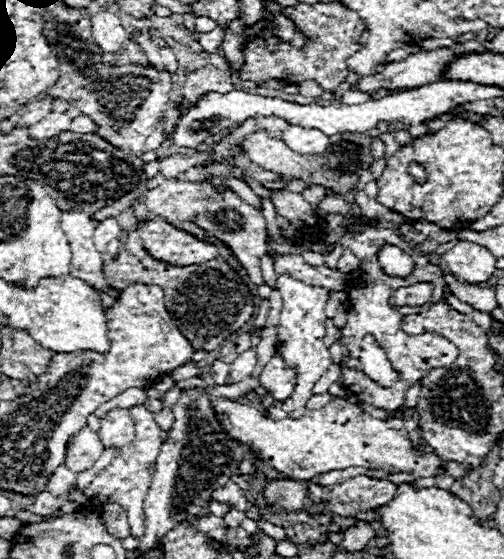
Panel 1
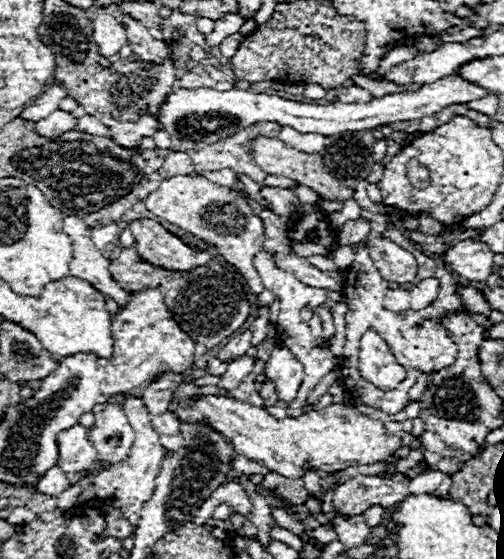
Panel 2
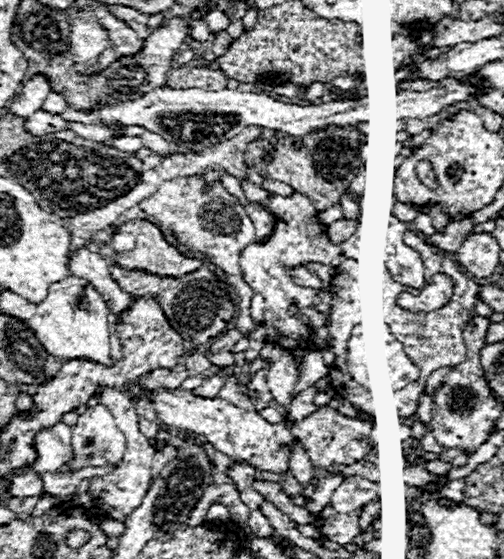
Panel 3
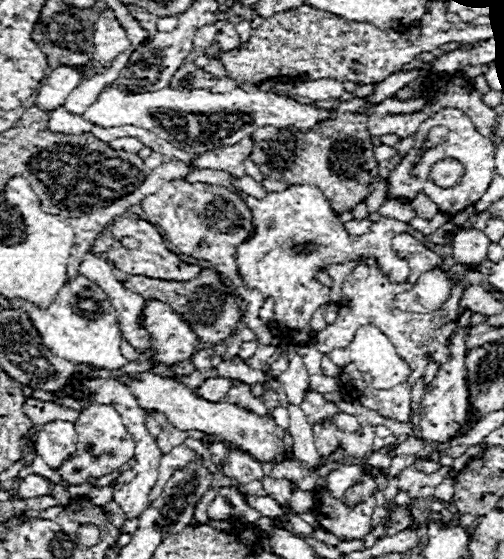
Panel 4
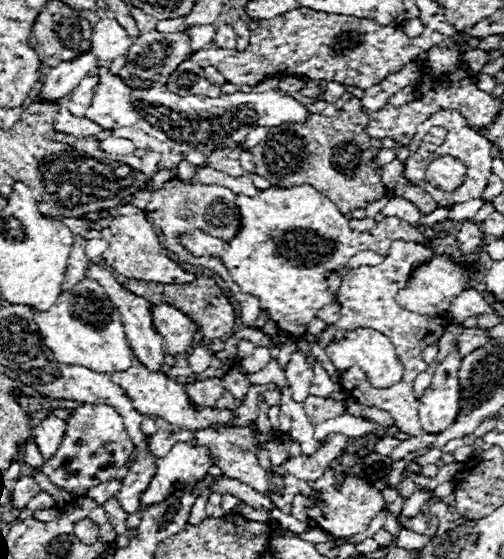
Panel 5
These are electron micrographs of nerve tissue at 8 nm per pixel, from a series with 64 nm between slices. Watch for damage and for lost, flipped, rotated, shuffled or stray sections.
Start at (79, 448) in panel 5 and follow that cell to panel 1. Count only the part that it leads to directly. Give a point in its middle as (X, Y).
(116, 430)

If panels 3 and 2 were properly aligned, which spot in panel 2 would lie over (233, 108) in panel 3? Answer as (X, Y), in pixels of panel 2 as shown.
(240, 108)

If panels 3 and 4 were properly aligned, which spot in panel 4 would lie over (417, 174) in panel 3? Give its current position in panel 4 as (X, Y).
(407, 175)

